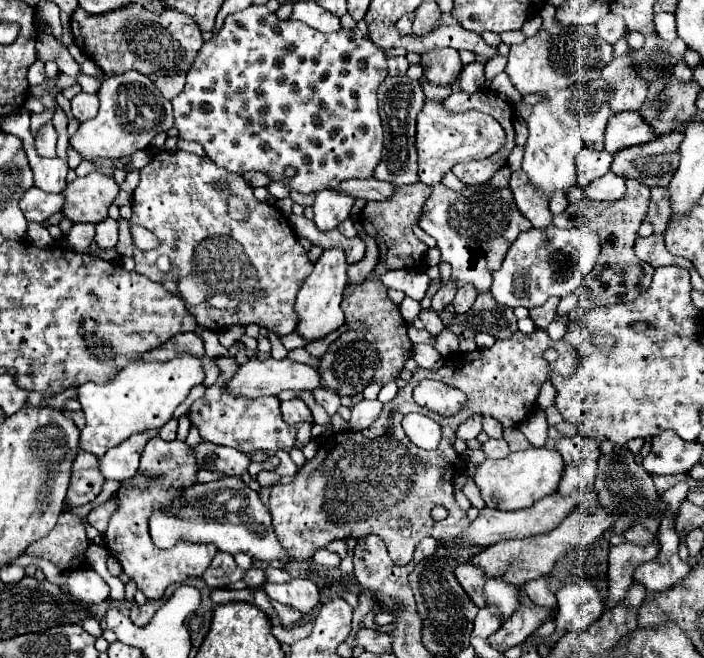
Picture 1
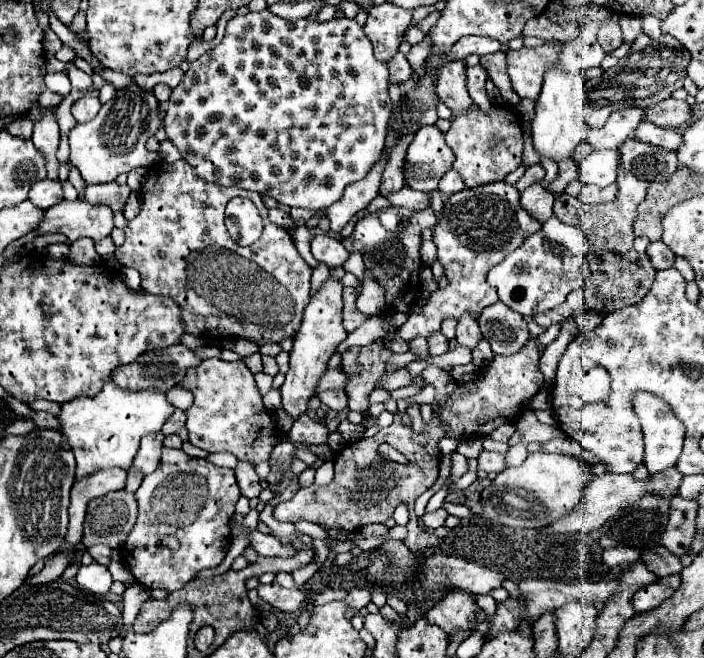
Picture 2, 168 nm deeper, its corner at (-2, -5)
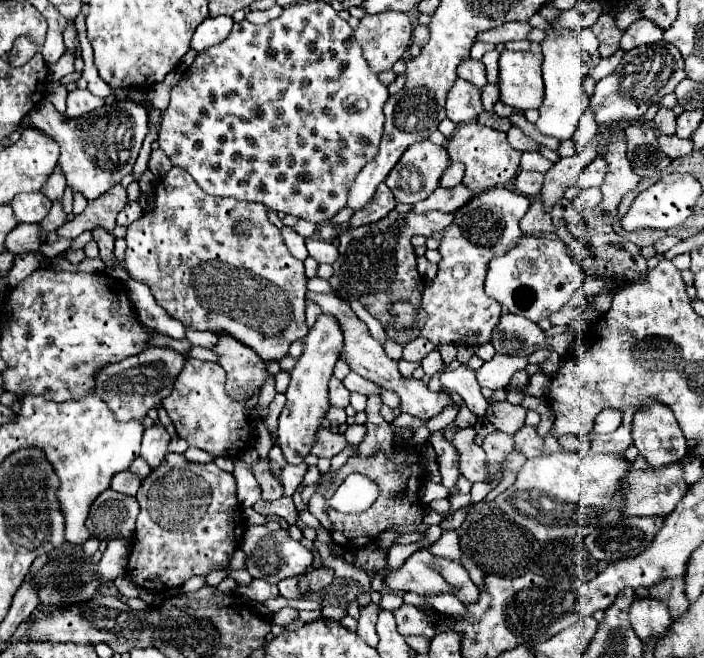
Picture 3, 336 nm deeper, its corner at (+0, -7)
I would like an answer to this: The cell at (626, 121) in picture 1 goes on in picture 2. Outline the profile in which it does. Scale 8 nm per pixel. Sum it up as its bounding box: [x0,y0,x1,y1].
[635,122,683,152]

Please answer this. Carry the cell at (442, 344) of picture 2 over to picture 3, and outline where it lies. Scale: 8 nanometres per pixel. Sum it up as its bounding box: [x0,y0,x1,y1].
[421,350,443,374]

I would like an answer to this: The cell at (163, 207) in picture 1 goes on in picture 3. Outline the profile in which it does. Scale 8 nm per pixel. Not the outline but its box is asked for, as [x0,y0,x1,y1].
[125,168,309,360]

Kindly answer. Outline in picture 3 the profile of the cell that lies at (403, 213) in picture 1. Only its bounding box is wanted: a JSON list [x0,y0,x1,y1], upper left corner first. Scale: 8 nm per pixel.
[329,210,453,346]

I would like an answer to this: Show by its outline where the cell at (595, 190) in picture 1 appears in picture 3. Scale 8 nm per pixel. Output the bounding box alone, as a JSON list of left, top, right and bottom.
[573,188,601,210]

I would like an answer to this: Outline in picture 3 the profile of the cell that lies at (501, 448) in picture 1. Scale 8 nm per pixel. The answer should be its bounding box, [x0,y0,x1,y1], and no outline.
[455,426,489,482]

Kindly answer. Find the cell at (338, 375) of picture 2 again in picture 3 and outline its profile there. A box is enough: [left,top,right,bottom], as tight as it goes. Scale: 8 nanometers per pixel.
[343,372,379,394]

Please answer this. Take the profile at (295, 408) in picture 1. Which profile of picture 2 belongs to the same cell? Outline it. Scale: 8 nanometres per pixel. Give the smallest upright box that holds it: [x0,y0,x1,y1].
[289,414,329,446]

